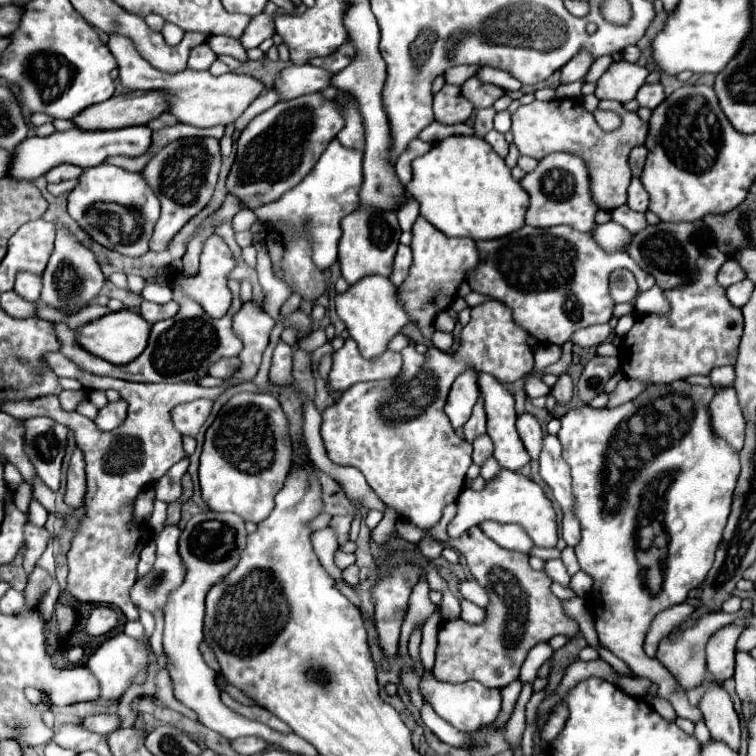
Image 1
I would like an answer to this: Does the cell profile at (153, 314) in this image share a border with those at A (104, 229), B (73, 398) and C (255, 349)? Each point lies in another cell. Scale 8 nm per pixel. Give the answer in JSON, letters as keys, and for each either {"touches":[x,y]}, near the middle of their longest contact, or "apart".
{"A":"apart","B":"apart","C":"apart"}

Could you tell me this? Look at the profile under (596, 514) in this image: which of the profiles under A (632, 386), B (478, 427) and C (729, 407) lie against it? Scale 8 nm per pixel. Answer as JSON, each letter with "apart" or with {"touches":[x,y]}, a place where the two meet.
{"A":{"touches":[629,400]},"B":"apart","C":{"touches":[714,431]}}

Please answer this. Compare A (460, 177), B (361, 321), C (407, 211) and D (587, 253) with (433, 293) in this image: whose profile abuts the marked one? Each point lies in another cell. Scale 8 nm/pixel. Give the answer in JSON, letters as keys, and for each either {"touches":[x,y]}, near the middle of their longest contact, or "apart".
{"A":{"touches":[442,231]},"B":{"touches":[400,305]},"C":{"touches":[414,223]},"D":{"touches":[478,261]}}

